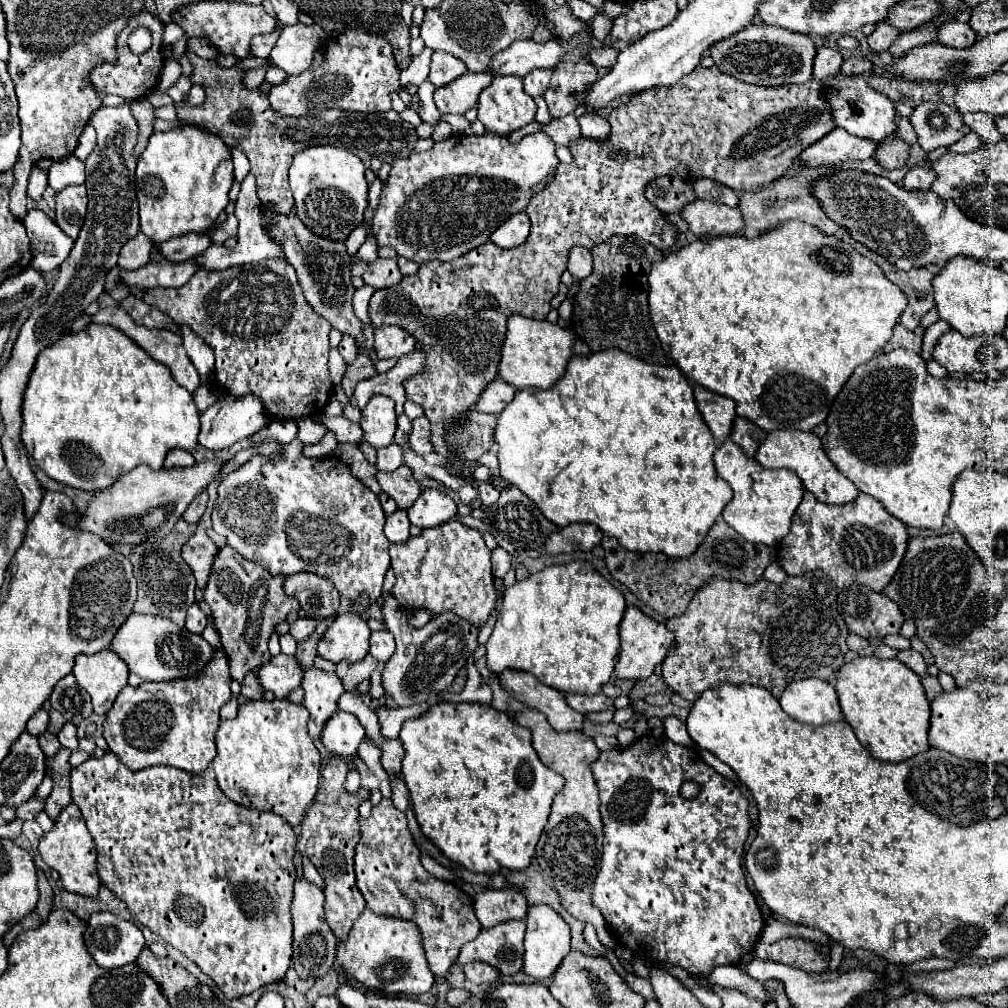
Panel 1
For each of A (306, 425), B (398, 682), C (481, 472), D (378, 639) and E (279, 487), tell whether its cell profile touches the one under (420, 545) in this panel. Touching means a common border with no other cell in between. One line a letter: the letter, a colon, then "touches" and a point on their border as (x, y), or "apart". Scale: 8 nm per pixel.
A: apart
B: touches (459, 616)
C: apart
D: apart
E: touches (389, 555)

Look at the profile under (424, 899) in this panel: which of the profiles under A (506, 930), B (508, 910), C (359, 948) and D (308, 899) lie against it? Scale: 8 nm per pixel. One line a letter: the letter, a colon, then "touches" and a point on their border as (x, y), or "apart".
A: touches (465, 944)
B: touches (475, 913)
C: touches (418, 931)
D: apart

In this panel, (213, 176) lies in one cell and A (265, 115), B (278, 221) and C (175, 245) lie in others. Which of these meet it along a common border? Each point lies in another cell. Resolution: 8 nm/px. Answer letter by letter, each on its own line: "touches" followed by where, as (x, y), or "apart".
A: touches (210, 131)
B: apart
C: touches (182, 234)

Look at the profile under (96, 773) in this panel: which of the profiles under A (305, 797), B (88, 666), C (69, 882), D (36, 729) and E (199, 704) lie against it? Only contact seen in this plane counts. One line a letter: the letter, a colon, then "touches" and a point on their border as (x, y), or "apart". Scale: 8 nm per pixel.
A: touches (244, 806)
B: apart
C: touches (91, 838)
D: apart
E: touches (155, 765)

